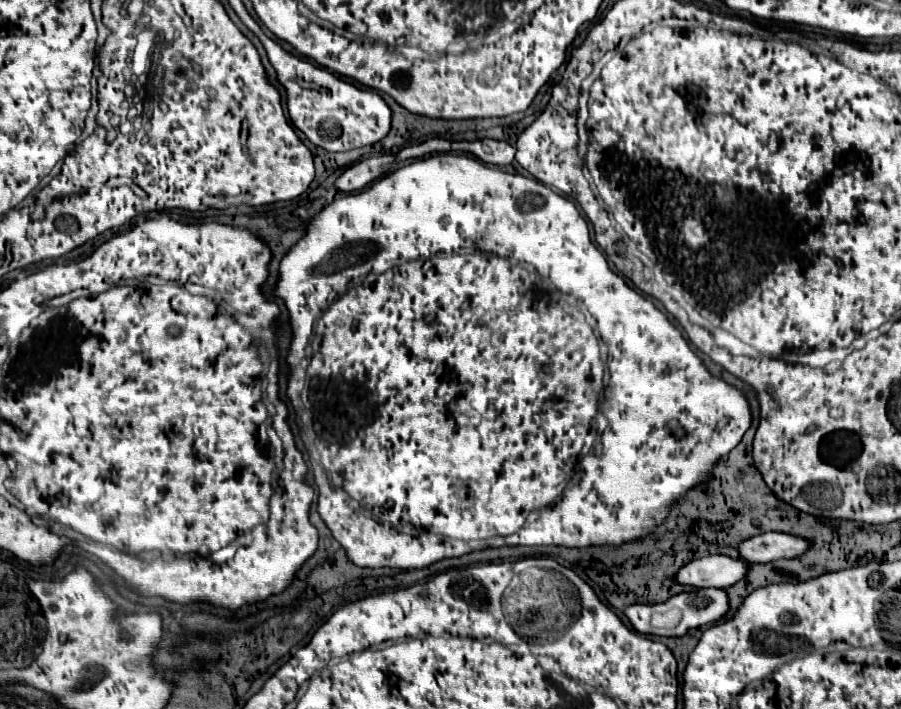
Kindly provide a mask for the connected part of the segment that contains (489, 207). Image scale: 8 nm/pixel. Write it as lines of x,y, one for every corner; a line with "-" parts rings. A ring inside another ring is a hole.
435,154
435,156
429,156
429,158
423,158
423,160
417,160
417,162
411,162
395,172
391,172
389,176
377,180
373,186
369,186
367,190
363,192
357,192
357,194
349,194
349,196
343,196
339,200
333,200
331,204
327,204
319,214
315,214
315,218
311,218
311,222
307,224
305,228
305,236
283,256
281,264
279,264
279,278
277,278
277,284
273,288
273,296
281,298
287,312
289,312
289,324
291,324
291,334
293,334
293,340
291,340
291,346
289,346
289,354
287,354
287,368
289,368
289,382
287,382
287,400
291,402
291,406
297,410
295,412
295,420
299,424
299,434
301,434
301,440
303,444
307,446
307,450
315,448
317,454
319,454
319,464
323,464
323,470
327,472
327,476
343,476
343,490
335,490
331,488
331,482
321,474
313,474
313,480
319,488
319,498
317,498
317,512
321,516
321,520
327,524
327,528
331,530
331,536
335,540
339,540
339,544
343,546
343,550
347,552
347,560
359,568
401,568
401,570
409,570
409,568
425,568
425,566
431,566
433,562
437,560
443,560
443,558
455,558
455,556
463,556
467,552
473,552
473,550
481,550
481,548
487,548
487,540
489,538
495,538
495,536
508,536
504,537
505,544
509,546
565,546
565,548
591,548
591,546
621,546
625,542
633,542
637,538
643,538
647,534
651,534
657,526
661,526
667,516
673,512
673,506
687,494
687,490
699,486
699,484
707,484
713,476
713,468
715,464
719,462
719,458
723,458
727,452
731,452
743,438
743,434
747,432
747,428
751,426
751,410
749,410
749,404
745,400
745,396
729,386
727,382
711,376
707,372
707,368
703,366
703,362
699,360
699,356
689,348
687,340
683,338
683,334
669,322
669,318
657,310
653,306
651,300
647,300
645,296
641,296
639,292
635,292
633,288
627,288
625,280
619,278
619,274
613,274
603,252
589,240
589,228
587,228
587,222
583,220
583,216
579,214
579,210
575,208
575,204
563,196
559,196
557,192
553,192
549,186
541,184
539,180
535,178
525,178
525,176
519,176
519,174
509,174
509,172
501,172
501,170
495,170
495,168
489,168
489,166
483,166
483,162
475,160
475,158
469,158
469,156
457,156
457,154
-
577,298
579,302
583,304
589,304
589,312
593,316
593,320
597,322
597,330
601,334
601,338
605,340
605,344
609,346
609,386
605,388
603,386
603,360
599,356
599,340
593,332
593,328
587,324
585,320
585,314
577,308
577,300
571,300
-
601,410
601,414
607,416
609,420
609,430
603,432
601,436
601,444
597,446
595,454
591,454
591,448
593,448
593,442
595,442
595,434
597,434
597,424
595,424
595,416
597,412

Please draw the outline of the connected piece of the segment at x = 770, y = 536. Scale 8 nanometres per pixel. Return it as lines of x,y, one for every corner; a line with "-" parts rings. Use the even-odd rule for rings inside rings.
767,532
739,542
739,558
749,564
775,562
781,558
795,558
807,550
807,540
781,532

